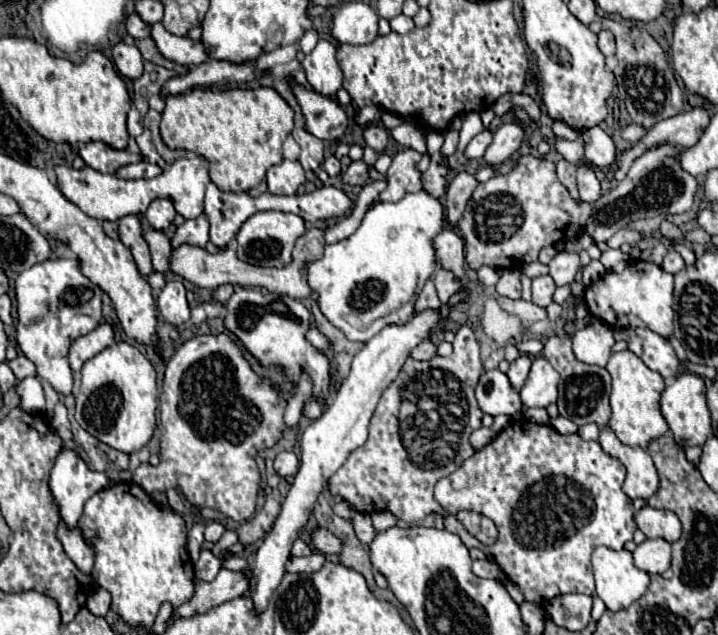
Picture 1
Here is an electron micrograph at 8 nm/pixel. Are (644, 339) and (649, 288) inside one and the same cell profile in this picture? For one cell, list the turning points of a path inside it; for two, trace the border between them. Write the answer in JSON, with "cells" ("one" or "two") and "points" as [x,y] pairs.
{"cells":"two","points":[[614,331],[635,328],[644,328],[652,330],[653,332],[656,332],[657,334],[663,336],[663,338],[669,340],[680,361]]}

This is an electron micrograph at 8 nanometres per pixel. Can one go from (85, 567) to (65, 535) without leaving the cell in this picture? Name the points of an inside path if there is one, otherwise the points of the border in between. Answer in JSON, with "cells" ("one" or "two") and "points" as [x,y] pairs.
{"cells":"one","points":[[82,565]]}

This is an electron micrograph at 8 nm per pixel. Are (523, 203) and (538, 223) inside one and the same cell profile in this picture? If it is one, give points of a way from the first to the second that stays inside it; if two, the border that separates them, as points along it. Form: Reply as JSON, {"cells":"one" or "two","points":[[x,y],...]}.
{"cells":"one","points":[[530,217]]}

